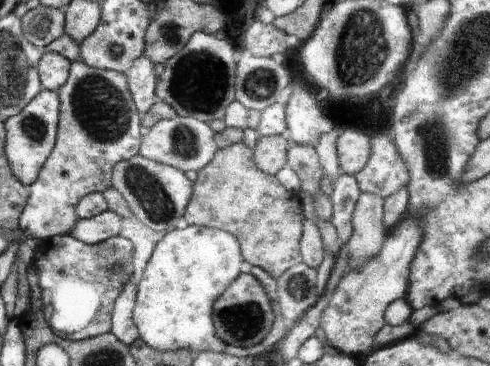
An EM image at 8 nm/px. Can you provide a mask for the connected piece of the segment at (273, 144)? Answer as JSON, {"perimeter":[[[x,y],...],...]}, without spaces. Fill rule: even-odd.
{"perimeter":[[[287,135],[260,137],[252,152],[256,166],[260,166],[266,174],[276,174],[287,165],[290,145]]]}

